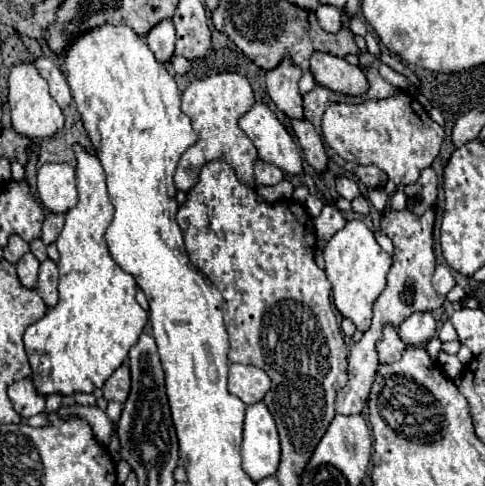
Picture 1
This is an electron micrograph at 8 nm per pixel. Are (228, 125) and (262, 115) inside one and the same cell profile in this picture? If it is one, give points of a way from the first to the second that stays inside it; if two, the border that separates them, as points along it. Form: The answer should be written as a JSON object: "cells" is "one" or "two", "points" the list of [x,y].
{"cells":"two","points":[[257,101],[240,118],[239,125],[246,133],[246,136],[252,140],[254,146],[256,146],[259,159]]}

